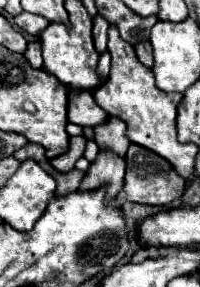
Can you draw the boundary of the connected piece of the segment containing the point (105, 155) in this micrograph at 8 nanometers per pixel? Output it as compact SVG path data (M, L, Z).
M100 150L96 160L86 170L80 190L94 190L104 186L108 190L108 198L114 198L122 190L124 170L126 170L126 162L122 156L108 150Z

